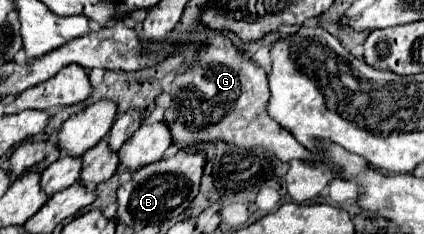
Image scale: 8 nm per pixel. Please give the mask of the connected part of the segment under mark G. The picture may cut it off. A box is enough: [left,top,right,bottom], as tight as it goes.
[156,32,314,164]

